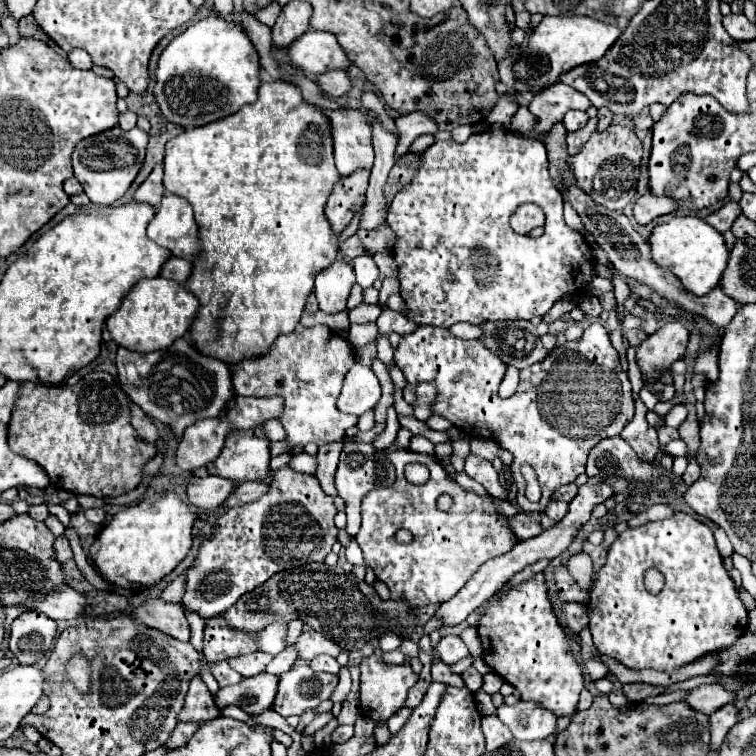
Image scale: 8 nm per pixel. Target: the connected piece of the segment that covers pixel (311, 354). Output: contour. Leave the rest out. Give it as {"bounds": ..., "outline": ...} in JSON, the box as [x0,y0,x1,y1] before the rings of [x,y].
{"bounds":[232,324,358,446],"outline":[[[302,324],[288,336],[280,336],[266,356],[246,360],[232,372],[232,384],[238,396],[282,396],[286,400],[280,422],[286,430],[286,442],[290,446],[306,446],[314,442],[318,446],[328,442],[342,442],[344,430],[356,426],[358,416],[342,414],[336,408],[338,390],[346,370],[354,364],[354,354],[348,344],[330,344],[332,330],[326,324],[304,328]]]}

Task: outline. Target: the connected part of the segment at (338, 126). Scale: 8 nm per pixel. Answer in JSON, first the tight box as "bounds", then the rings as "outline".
{"bounds":[324,110,374,176],"outline":[[[324,110],[332,128],[336,170],[346,176],[358,168],[368,168],[374,162],[372,126],[360,110]]]}

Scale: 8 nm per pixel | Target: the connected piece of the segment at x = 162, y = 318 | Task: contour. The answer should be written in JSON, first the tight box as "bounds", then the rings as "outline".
{"bounds":[106,276,198,354],"outline":[[[156,276],[150,280],[140,280],[132,286],[130,294],[124,296],[120,308],[106,320],[106,328],[118,346],[146,354],[164,350],[176,338],[182,338],[188,332],[196,312],[198,298],[194,294],[184,290],[184,286],[174,280]]]}

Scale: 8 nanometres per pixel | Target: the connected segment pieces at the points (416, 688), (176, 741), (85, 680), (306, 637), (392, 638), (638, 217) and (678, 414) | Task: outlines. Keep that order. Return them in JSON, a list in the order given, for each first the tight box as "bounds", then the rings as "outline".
[{"bounds":[404,650,432,710],"outline":[[[420,650],[420,660],[422,660],[422,664],[424,664],[424,668],[422,668],[422,672],[420,672],[420,680],[410,688],[408,698],[406,698],[406,702],[404,702],[404,706],[410,708],[410,710],[416,708],[416,706],[422,702],[422,698],[424,698],[424,694],[426,694],[430,682],[432,682],[432,678],[430,678],[432,660],[428,658],[428,654],[424,654],[424,650]]]},{"bounds":[162,722,200,750],"outline":[[[178,722],[178,726],[174,728],[174,732],[170,734],[170,740],[168,740],[162,748],[166,748],[166,750],[174,750],[174,748],[184,746],[184,744],[192,738],[194,730],[198,730],[198,726],[200,726],[200,724],[194,724],[194,722],[188,722],[188,724]]]},{"bounds":[66,656,90,692],"outline":[[[74,656],[74,658],[66,664],[66,672],[68,672],[70,680],[76,684],[78,690],[86,692],[86,690],[90,688],[90,664],[86,662],[86,658]]]},{"bounds":[294,630,342,662],"outline":[[[306,630],[300,634],[298,642],[294,644],[298,646],[298,656],[306,662],[310,662],[314,656],[318,654],[330,654],[330,656],[338,656],[342,652],[342,648],[330,640],[326,640],[322,634],[314,632],[314,630]]]},{"bounds":[379,632,402,652],"outline":[[[391,632],[385,633],[380,638],[379,648],[383,652],[391,652],[391,651],[397,650],[402,644],[402,642],[399,642],[400,644],[395,644],[395,643],[398,643],[397,639],[399,638],[397,637],[396,634]]]},{"bounds":[632,194,678,224],"outline":[[[644,194],[636,200],[632,216],[638,224],[650,224],[654,218],[670,214],[678,208],[676,202],[672,202],[672,198],[662,196],[662,198],[654,198],[654,194]]]},{"bounds":[664,404,688,428],"outline":[[[684,404],[672,406],[672,408],[670,408],[670,412],[664,416],[664,420],[666,420],[666,426],[678,428],[678,426],[680,426],[680,424],[686,420],[686,414],[688,414],[688,410],[686,410],[686,406],[684,406]]]}]

